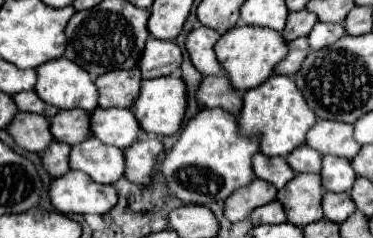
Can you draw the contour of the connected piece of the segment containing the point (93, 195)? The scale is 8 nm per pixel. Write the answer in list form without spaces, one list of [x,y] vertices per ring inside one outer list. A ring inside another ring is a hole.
[[[67,172],[51,180],[49,200],[61,214],[105,214],[117,202],[117,190],[97,184],[83,172]]]

